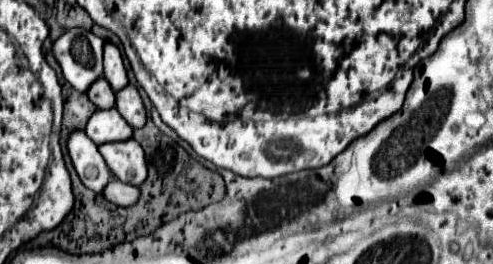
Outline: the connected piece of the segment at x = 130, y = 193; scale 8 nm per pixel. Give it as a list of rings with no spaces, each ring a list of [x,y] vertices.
[[[110,178],[110,182],[104,186],[102,196],[118,206],[130,206],[132,202],[136,202],[136,198],[140,196],[140,190],[136,186],[124,184],[118,178]]]

